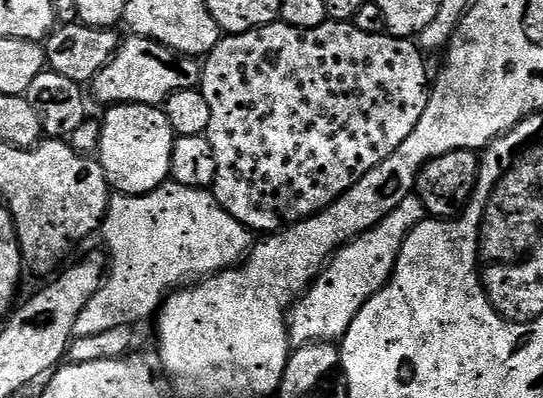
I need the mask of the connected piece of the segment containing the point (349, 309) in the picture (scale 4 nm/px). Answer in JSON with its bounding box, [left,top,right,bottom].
[287,196,424,347]

